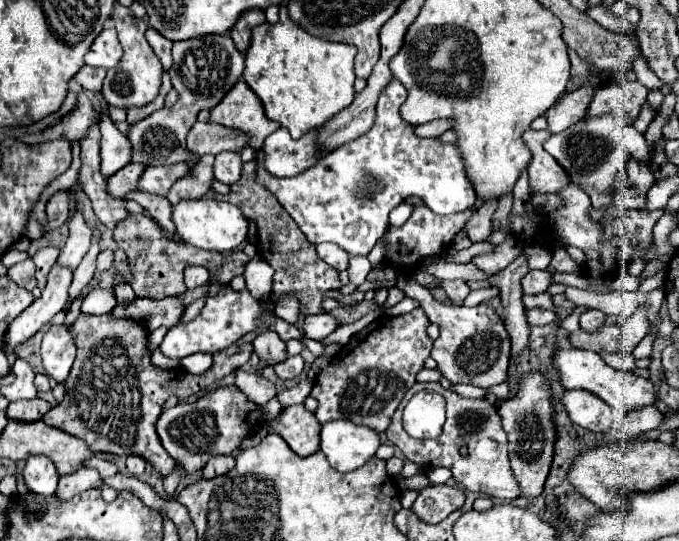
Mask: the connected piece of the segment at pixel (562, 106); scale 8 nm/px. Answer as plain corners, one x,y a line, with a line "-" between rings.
581,86
573,92
569,92
567,96
563,96
555,106
551,106
545,116
549,122
549,130
553,134
567,130
569,126
573,126
575,122
579,122
593,98
593,86

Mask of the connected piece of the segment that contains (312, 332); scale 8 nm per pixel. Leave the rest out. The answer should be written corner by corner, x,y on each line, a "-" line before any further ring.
323,312
323,314
309,314
303,320
303,334
313,340
325,340
337,328
337,320

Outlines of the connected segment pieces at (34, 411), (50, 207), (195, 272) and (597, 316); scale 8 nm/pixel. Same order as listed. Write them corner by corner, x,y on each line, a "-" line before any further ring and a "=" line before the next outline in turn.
33,398
33,400
15,400
7,406
7,418
17,418
17,420
41,420
43,414
51,408
47,400
=
69,190
55,192
47,202
47,216
49,216
49,230
59,228
69,218
=
187,266
185,268
185,284
187,284
187,288
197,288
197,286
203,286
207,282
209,282
207,268
201,268
201,266
=
595,308
583,310
581,312
581,330
587,330
587,332
597,330
603,324
603,318
605,318
605,314
601,310
595,310

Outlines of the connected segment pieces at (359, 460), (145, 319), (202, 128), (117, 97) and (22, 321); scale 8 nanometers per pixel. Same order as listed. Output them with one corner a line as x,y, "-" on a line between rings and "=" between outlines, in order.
333,420
321,428
321,450
339,472
351,472
363,466
375,456
379,444
375,430
349,420
=
137,298
131,304
117,304
111,312
117,320
133,320
141,322
145,330
151,334
159,326
171,328
179,322
183,314
183,306
177,298
165,298
165,300
149,300
149,298
=
195,122
187,134
187,146
195,154
219,154
223,150
239,152
249,146
249,134
215,122
=
115,4
111,18
113,18
115,30
119,34
119,42
123,46
123,58
121,58
121,62
115,68
107,70
107,76
103,80
103,90
101,92
103,92
105,100
111,106
117,106
117,108
123,108
123,110
147,106
159,94
161,72
163,72
163,66
159,62
159,58
155,56
153,48
145,40
147,22
143,18
135,18
133,12
129,8
121,6
121,4
=
53,266
49,272
49,280
43,288
43,296
37,298
9,324
3,336
3,350
13,350
15,346
29,340
35,332
39,332
47,322
51,322
51,318
65,308
69,300
69,286
71,270

